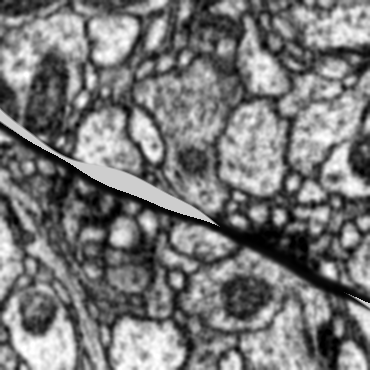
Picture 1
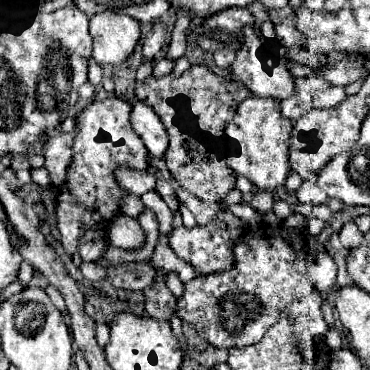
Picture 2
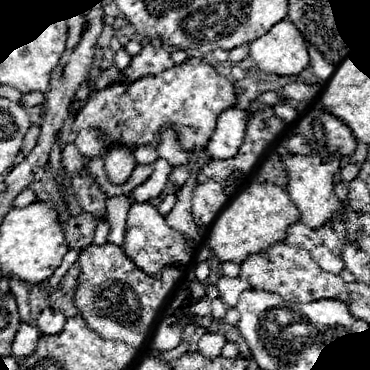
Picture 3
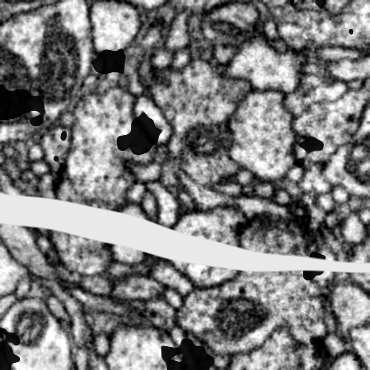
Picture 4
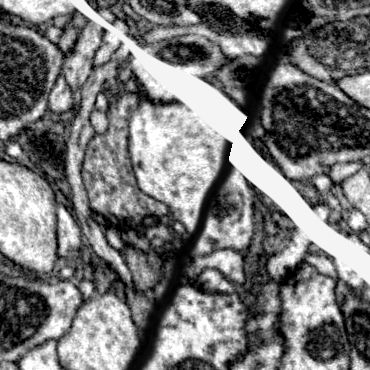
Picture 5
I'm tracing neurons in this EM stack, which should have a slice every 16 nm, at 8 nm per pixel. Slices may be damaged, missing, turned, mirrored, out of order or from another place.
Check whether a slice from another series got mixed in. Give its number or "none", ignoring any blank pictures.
5

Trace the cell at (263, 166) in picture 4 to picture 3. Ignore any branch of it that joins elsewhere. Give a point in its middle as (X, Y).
(253, 219)

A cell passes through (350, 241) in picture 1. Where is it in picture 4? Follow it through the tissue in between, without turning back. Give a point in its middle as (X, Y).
(354, 233)

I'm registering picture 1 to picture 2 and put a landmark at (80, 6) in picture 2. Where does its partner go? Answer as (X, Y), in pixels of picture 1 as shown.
(77, 8)

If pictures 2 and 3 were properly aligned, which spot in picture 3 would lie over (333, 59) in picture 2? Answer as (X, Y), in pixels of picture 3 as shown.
(364, 244)

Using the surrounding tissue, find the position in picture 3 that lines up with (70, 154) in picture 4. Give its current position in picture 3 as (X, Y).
(148, 77)

